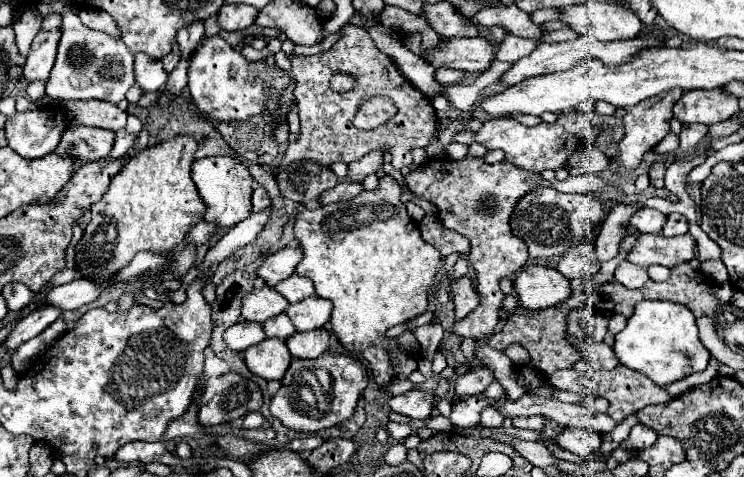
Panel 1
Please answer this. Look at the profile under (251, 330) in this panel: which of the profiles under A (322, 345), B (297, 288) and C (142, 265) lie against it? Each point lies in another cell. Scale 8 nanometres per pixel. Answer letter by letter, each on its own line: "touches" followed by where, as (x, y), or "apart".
A: apart
B: apart
C: apart

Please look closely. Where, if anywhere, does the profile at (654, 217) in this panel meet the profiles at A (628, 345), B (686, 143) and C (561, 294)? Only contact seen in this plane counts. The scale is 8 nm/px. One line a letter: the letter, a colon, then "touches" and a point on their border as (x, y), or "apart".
A: apart
B: apart
C: apart

